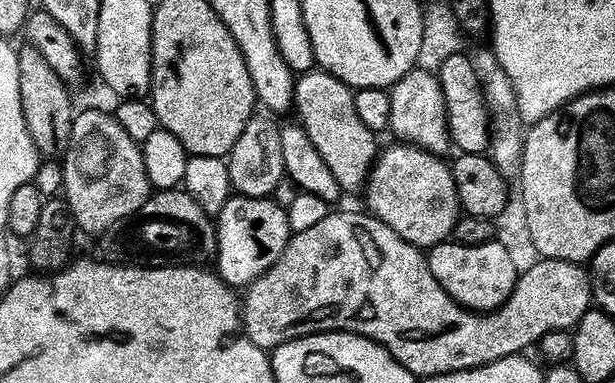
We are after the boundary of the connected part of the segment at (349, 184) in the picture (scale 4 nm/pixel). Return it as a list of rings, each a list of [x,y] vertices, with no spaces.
[[[321,70],[301,75],[296,81],[293,98],[295,113],[300,116],[298,120],[306,136],[310,136],[310,144],[318,148],[318,156],[326,160],[326,168],[334,172],[334,180],[338,180],[344,192],[360,190],[367,183],[378,157],[377,135],[359,119],[355,98],[351,87]]]

